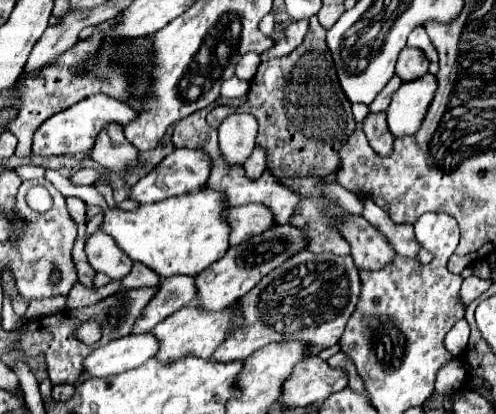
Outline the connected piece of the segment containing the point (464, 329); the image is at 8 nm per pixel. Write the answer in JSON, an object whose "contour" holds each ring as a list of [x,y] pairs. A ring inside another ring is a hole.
{"contour":[[[460,319],[444,337],[444,347],[454,355],[458,357],[460,353],[464,353],[466,349],[466,343],[468,343],[468,323],[464,319]]]}

